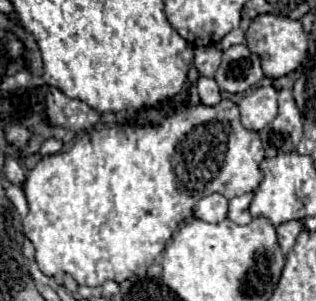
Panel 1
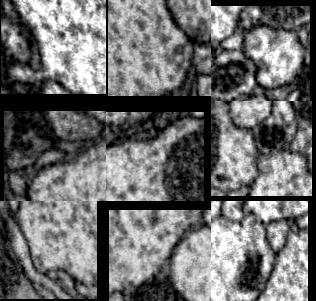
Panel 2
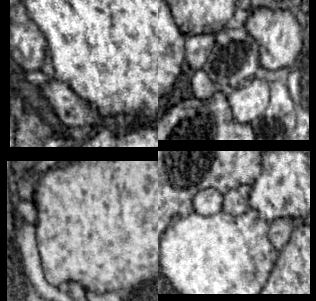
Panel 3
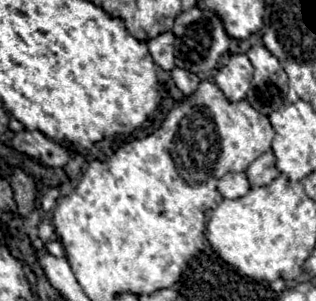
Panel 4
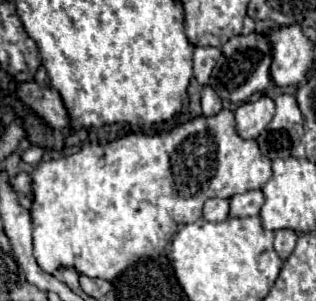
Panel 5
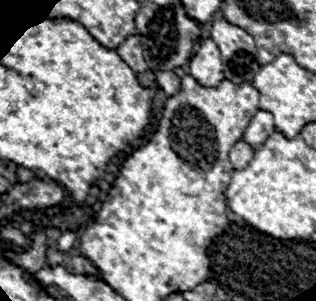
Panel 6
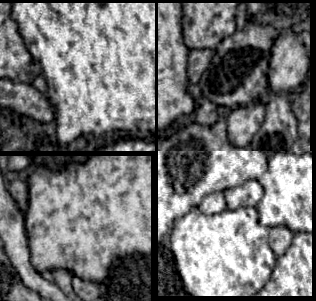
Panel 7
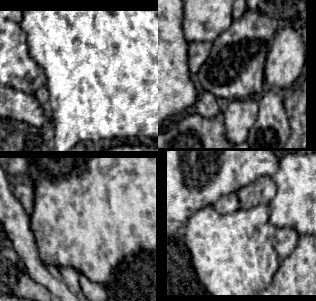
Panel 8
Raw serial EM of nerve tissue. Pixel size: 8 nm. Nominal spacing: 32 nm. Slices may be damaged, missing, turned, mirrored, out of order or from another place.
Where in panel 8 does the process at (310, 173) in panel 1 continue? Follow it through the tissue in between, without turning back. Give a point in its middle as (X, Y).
(304, 199)

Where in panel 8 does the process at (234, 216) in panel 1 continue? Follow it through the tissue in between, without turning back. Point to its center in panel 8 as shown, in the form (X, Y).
(263, 191)

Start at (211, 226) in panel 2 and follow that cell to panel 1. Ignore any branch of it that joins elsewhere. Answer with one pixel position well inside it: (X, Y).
(228, 271)

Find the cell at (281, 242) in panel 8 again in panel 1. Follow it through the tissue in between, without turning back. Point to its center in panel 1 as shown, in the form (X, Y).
(287, 233)

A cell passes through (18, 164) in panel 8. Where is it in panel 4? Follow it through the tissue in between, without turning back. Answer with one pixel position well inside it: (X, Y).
(49, 200)

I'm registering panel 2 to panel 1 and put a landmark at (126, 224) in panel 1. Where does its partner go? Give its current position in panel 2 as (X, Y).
(131, 233)

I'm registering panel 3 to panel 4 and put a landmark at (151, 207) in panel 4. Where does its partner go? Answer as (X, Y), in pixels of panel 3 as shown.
(137, 211)

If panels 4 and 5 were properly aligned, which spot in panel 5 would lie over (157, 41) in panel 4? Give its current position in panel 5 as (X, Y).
(204, 50)

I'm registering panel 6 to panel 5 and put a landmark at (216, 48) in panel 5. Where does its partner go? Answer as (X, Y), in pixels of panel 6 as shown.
(132, 36)

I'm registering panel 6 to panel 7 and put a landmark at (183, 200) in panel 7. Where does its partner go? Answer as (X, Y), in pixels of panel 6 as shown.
(217, 172)

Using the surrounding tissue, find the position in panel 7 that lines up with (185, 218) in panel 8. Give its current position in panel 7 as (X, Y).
(172, 221)

